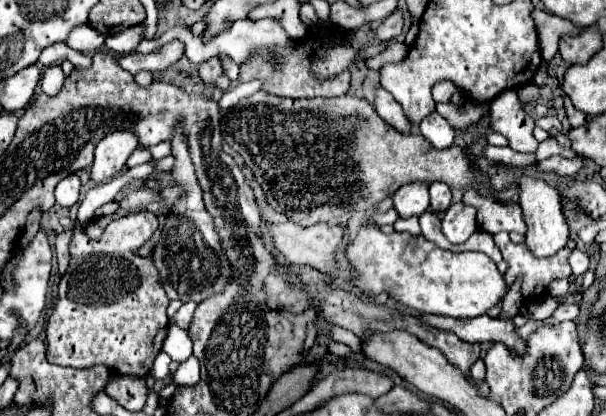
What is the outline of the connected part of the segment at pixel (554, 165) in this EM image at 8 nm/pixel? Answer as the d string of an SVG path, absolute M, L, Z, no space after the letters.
M554 155L554 157L550 157L550 159L544 159L542 163L536 163L536 169L540 171L540 173L556 173L558 177L562 177L562 179L568 179L568 177L574 177L574 175L578 175L578 171L582 169L580 167L580 163L585 162L582 157L575 156L572 159L564 159L564 157L560 157L560 155Z

